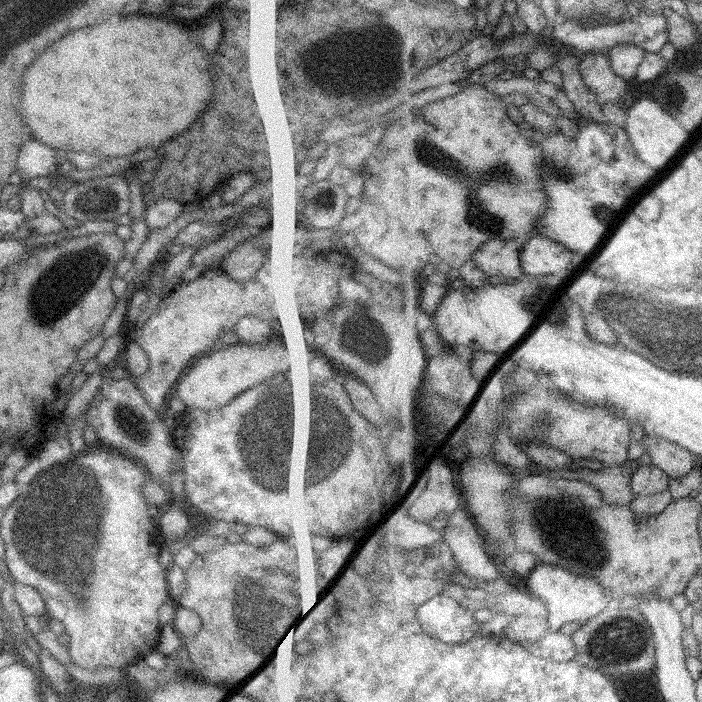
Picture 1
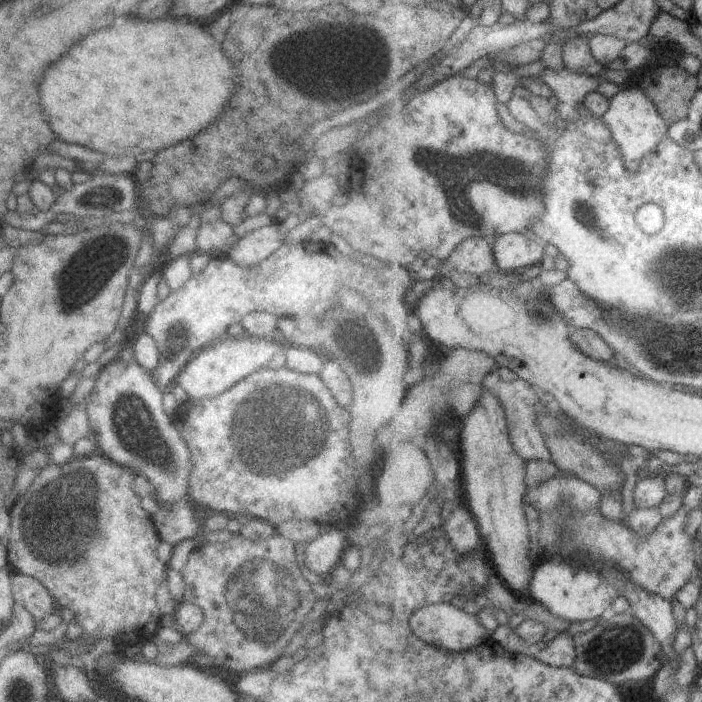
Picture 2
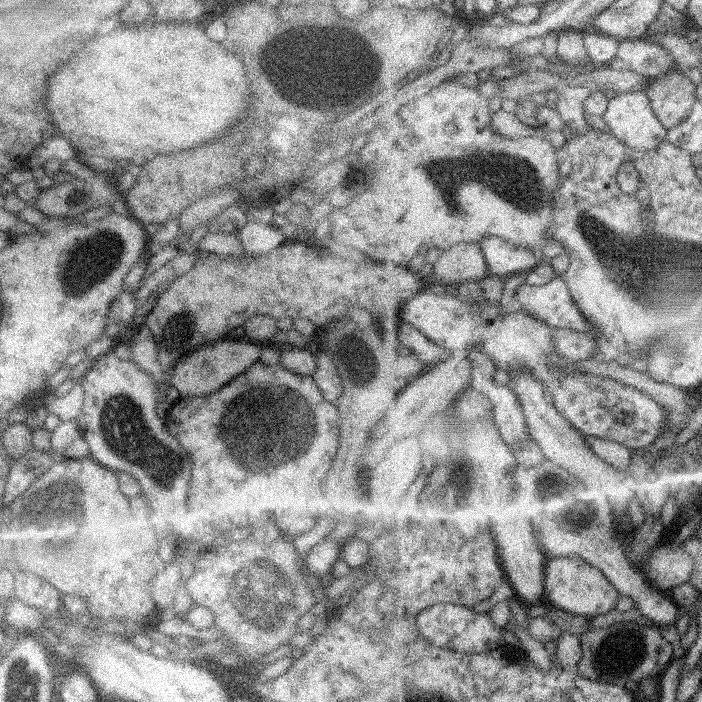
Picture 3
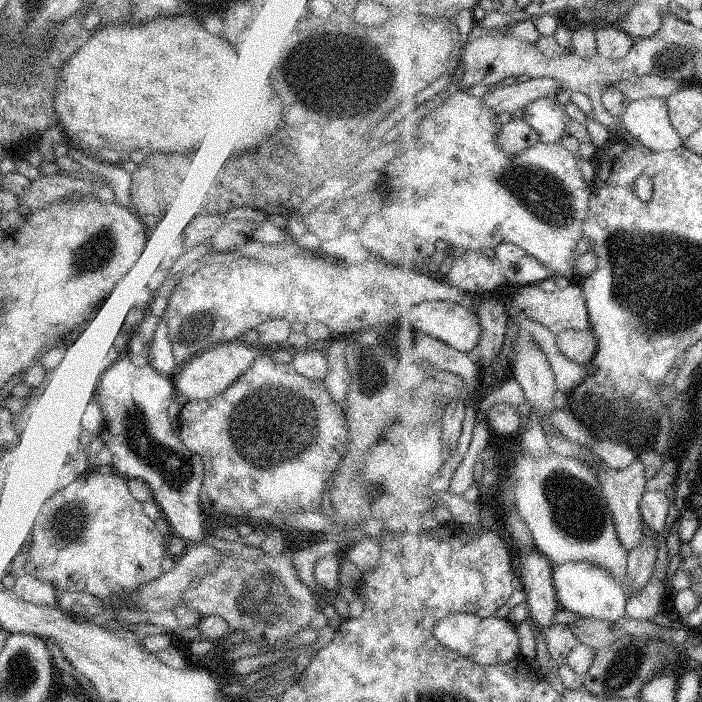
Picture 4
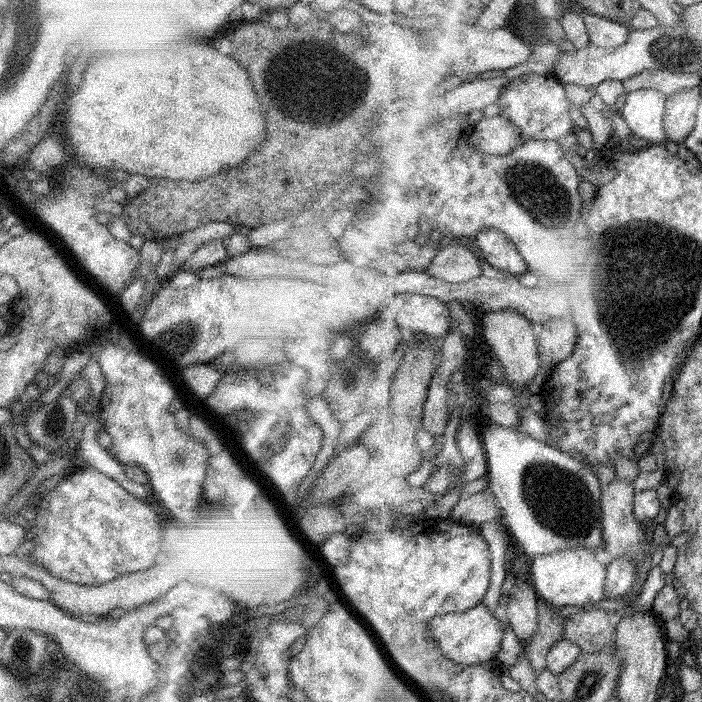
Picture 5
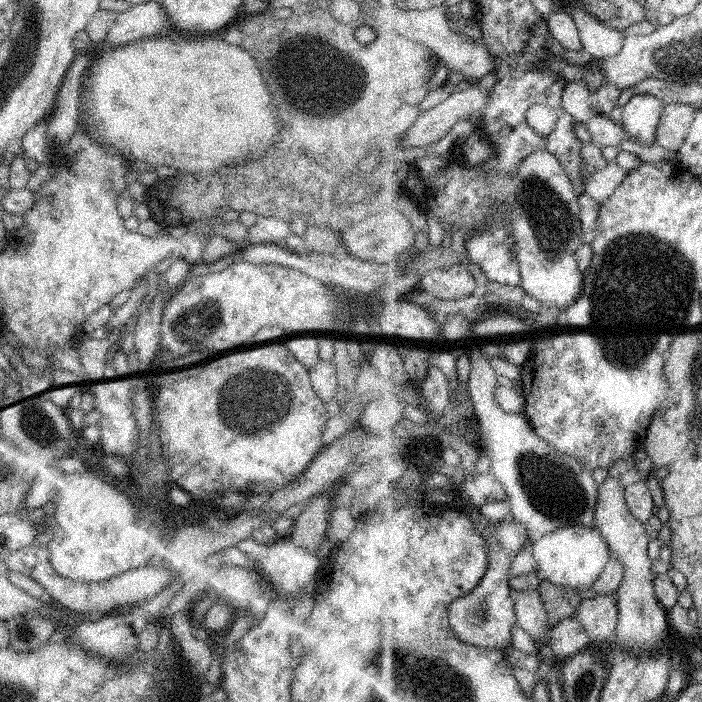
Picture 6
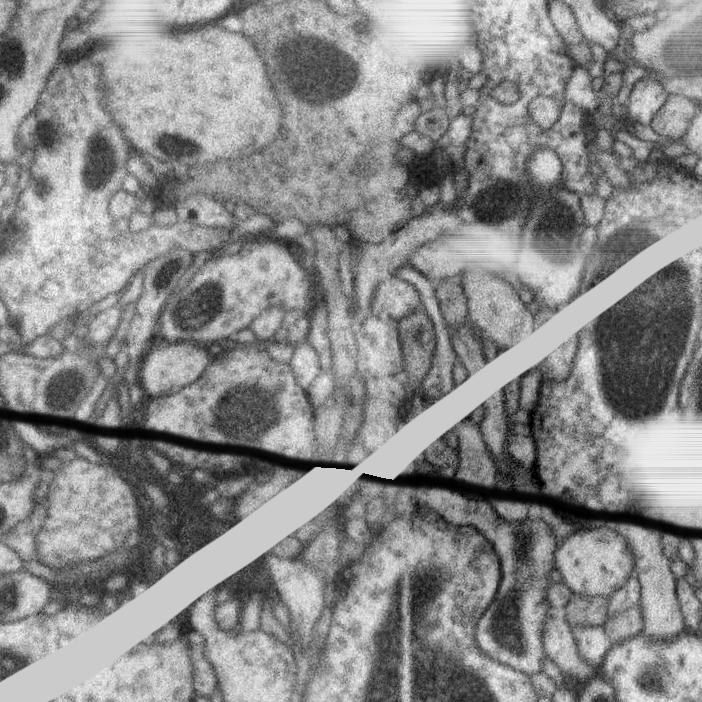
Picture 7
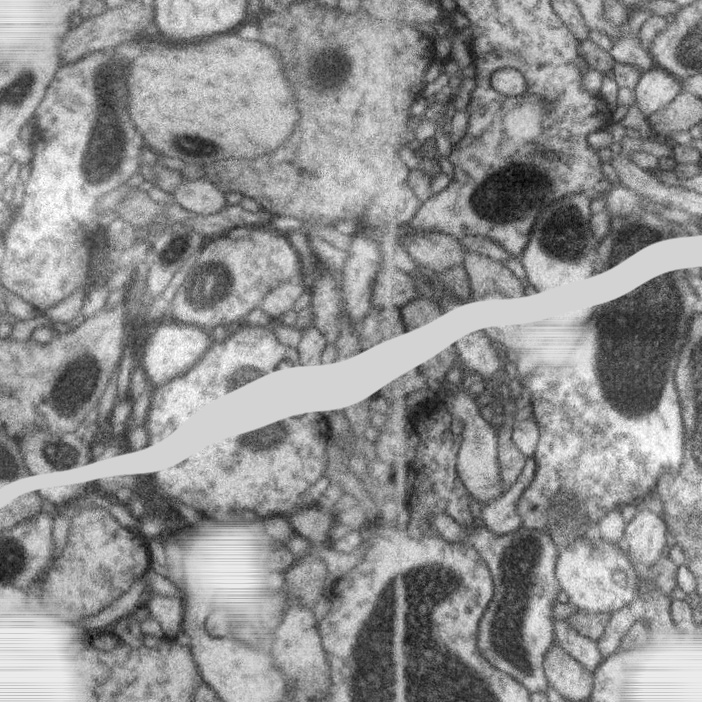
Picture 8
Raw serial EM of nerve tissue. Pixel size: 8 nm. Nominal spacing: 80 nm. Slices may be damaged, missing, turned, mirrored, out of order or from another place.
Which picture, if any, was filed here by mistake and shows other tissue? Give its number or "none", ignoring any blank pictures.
none

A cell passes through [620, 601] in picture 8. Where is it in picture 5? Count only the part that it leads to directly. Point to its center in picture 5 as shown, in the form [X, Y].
[574, 576]

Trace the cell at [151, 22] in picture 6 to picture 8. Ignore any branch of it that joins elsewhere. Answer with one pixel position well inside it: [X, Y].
[112, 27]

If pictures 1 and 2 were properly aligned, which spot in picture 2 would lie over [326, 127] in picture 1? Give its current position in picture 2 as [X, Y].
[312, 123]

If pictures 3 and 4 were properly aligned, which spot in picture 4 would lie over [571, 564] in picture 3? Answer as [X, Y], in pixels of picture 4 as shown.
[578, 571]

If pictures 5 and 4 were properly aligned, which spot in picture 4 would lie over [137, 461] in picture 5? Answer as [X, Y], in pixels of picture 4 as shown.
[138, 474]

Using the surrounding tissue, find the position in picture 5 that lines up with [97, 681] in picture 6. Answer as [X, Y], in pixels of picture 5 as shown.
[94, 683]

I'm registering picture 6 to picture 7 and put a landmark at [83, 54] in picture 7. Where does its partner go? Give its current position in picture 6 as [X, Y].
[89, 68]

